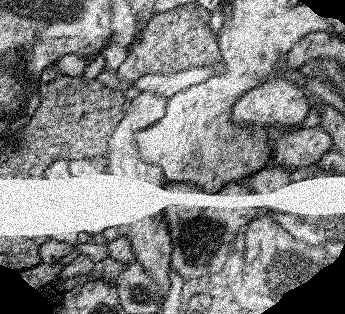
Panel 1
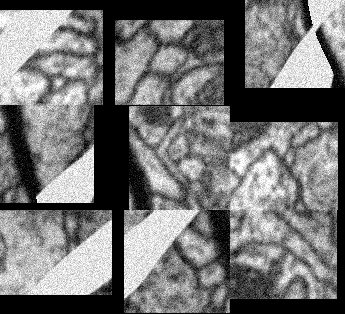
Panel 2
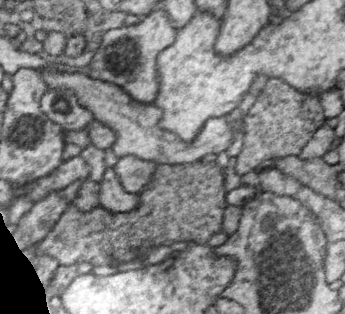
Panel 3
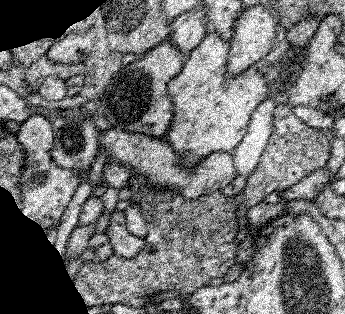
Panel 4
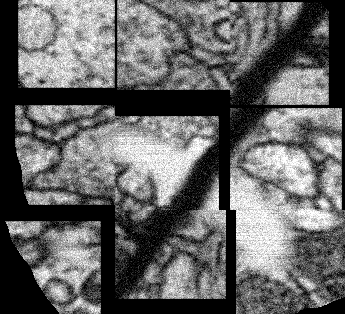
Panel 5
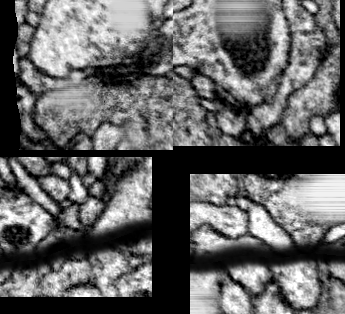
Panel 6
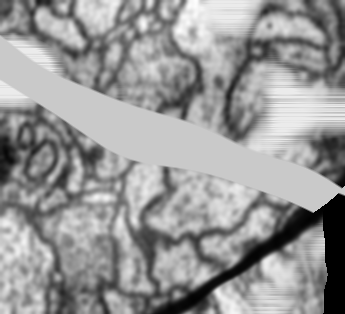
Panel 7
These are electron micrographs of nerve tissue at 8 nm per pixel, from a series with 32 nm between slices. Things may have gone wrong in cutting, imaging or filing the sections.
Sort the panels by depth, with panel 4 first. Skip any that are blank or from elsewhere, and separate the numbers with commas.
4, 6, 1, 3, 2, 7, 5

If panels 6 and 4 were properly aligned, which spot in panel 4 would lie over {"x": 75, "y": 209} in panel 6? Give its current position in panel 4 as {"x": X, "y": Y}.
{"x": 102, "y": 184}

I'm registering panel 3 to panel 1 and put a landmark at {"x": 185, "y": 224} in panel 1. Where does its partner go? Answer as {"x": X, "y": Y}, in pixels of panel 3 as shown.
{"x": 129, "y": 75}

